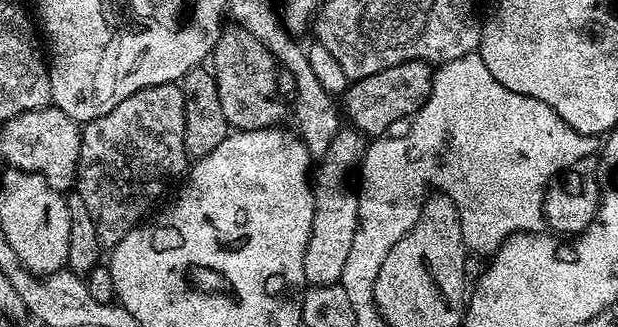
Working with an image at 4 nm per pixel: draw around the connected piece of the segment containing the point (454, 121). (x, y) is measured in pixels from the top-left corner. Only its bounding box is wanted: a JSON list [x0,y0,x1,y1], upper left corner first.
[341,60,596,298]

